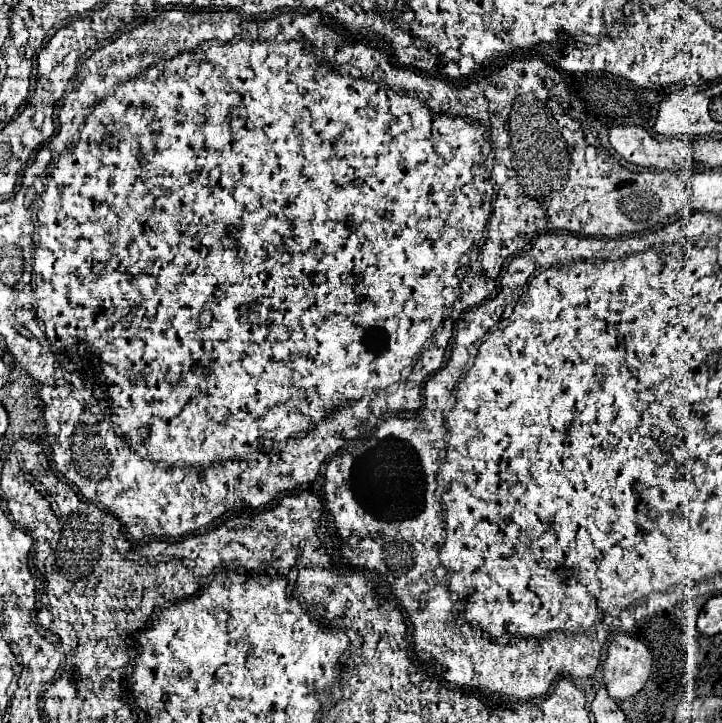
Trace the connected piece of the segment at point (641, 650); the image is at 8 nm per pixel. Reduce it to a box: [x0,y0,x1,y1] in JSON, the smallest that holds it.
[603,634,651,700]

